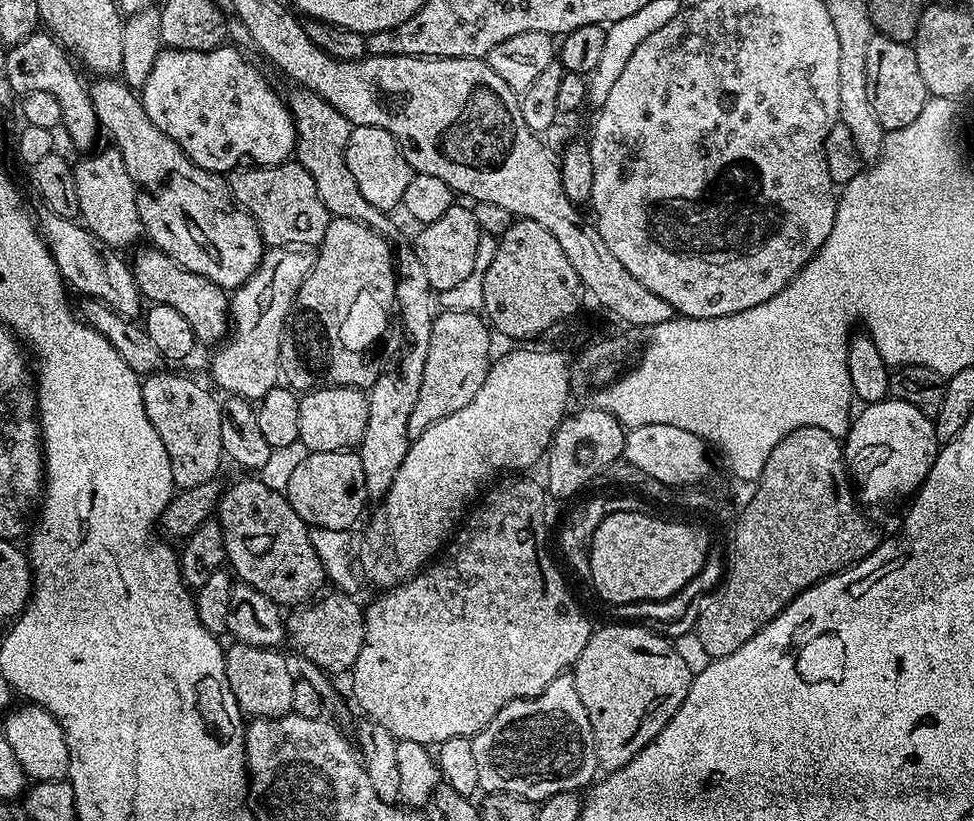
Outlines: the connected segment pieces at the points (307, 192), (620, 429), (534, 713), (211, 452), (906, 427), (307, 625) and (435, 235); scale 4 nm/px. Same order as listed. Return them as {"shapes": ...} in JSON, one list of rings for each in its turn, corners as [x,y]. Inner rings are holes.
{"shapes":[[[[298,162],[275,164],[273,168],[244,166],[227,173],[226,183],[233,200],[249,212],[268,248],[318,246],[324,241],[330,214],[318,198],[314,178]],[[312,244],[312,245],[308,245]]],[[[589,406],[581,412],[569,411],[564,421],[558,426],[558,430],[552,439],[552,445],[546,453],[546,465],[548,464],[548,484],[546,480],[546,492],[549,497],[557,496],[560,500],[568,500],[575,492],[580,492],[596,475],[607,473],[608,467],[615,460],[621,459],[624,454],[624,437],[626,429],[606,410]]],[[[565,674],[558,678],[554,678],[554,682],[550,682],[548,689],[534,698],[526,698],[525,700],[515,700],[514,702],[510,702],[480,731],[480,733],[478,733],[478,735],[471,737],[471,742],[474,746],[474,763],[478,766],[478,782],[480,783],[480,788],[483,789],[485,793],[509,792],[510,794],[518,794],[527,800],[539,802],[542,800],[549,800],[554,794],[576,792],[584,787],[584,789],[587,789],[598,776],[596,747],[594,746],[594,730],[590,730],[590,718],[586,714],[586,706],[582,706],[582,698],[578,698],[576,678],[575,675],[572,674]]],[[[161,370],[143,377],[140,389],[146,418],[150,418],[150,426],[158,430],[158,438],[162,438],[162,446],[166,446],[173,485],[183,490],[211,484],[217,479],[220,463],[226,460],[222,450],[221,401],[216,401],[217,393],[211,387],[203,388],[188,376],[168,371]]],[[[894,399],[880,400],[877,404],[866,404],[855,413],[846,439],[843,441],[844,462],[859,503],[864,506],[876,504],[879,500],[896,500],[899,496],[911,497],[920,483],[930,474],[940,453],[942,441],[936,436],[933,417],[922,414],[910,402]]],[[[332,590],[329,596],[321,595],[317,604],[296,606],[286,616],[287,639],[312,663],[313,669],[325,674],[332,672],[351,673],[364,641],[364,608],[359,599],[339,590]]],[[[460,202],[453,203],[442,218],[423,225],[419,231],[414,239],[418,262],[422,262],[430,278],[430,286],[437,294],[458,286],[474,271],[474,258],[478,258],[478,238],[482,233],[471,207],[463,208]]]]}

